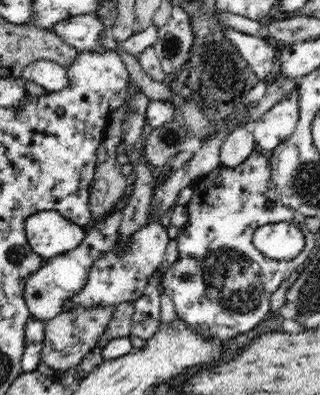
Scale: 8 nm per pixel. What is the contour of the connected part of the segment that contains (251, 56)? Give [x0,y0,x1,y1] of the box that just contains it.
[226,28,278,81]

